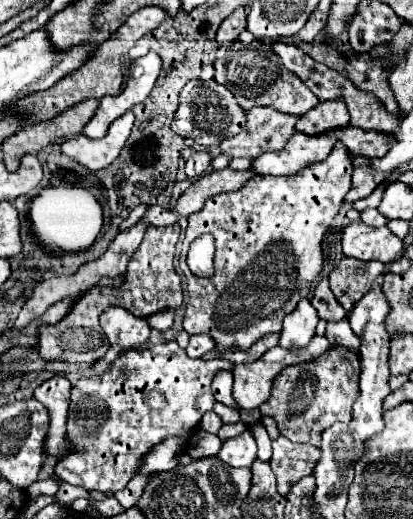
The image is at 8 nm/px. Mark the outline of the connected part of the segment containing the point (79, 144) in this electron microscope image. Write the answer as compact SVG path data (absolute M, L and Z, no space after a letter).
M127 111L127 115L121 115L111 123L111 129L103 139L89 139L85 135L77 135L71 139L65 139L61 143L61 151L77 161L79 165L87 167L89 171L105 169L109 163L113 163L125 143L125 139L131 133L133 127L133 113Z

